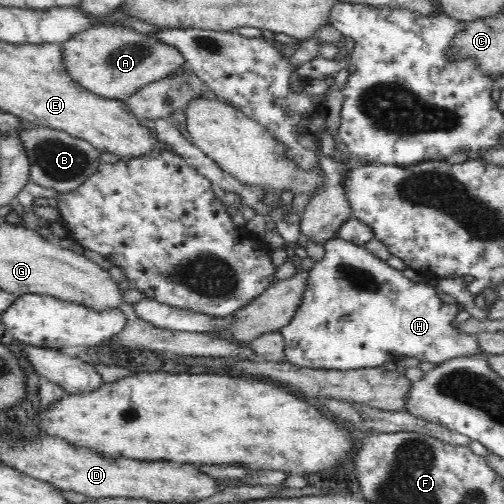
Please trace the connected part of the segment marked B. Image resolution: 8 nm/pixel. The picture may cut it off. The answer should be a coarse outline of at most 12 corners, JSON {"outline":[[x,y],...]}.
{"outline":[[23,126],[30,180],[59,193],[98,170],[100,151],[61,130]]}

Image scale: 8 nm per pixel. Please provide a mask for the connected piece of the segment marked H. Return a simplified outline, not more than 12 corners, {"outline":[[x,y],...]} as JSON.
{"outline":[[331,239],[279,332],[300,369],[486,355],[461,308]]}

